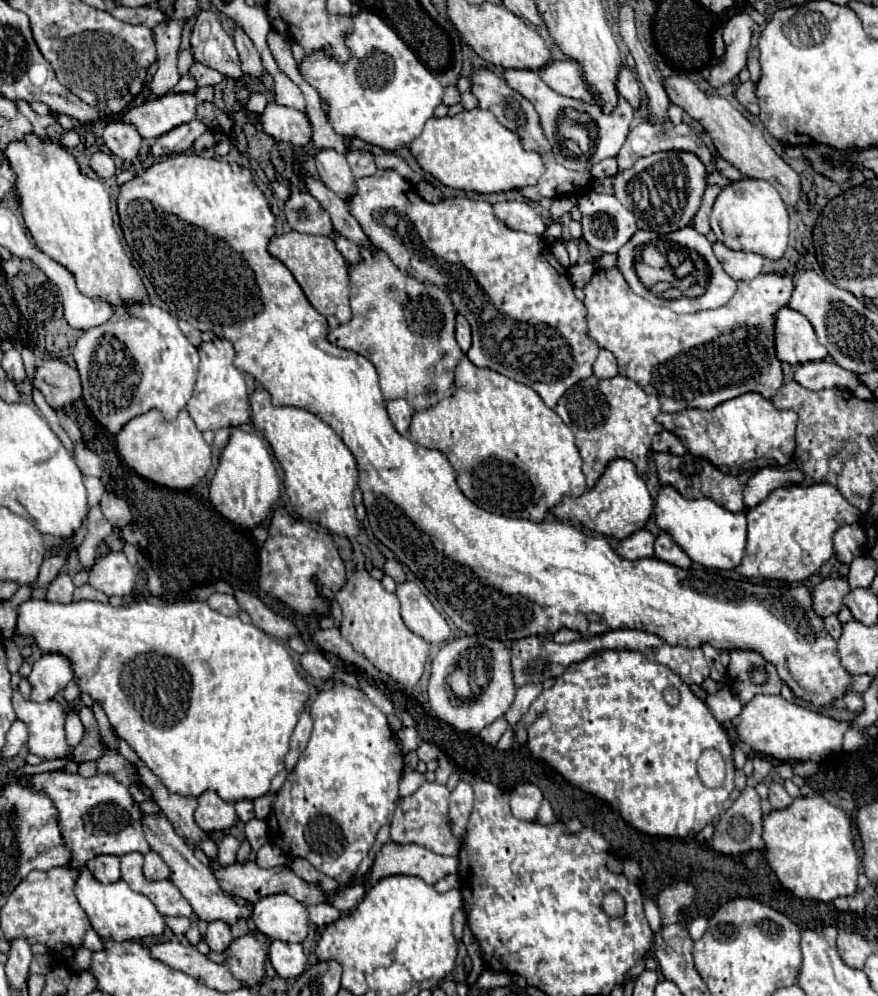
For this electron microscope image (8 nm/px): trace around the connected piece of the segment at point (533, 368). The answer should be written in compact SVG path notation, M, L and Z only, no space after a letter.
M377 168L377 172L369 178L359 178L357 180L357 194L353 196L353 202L347 202L349 204L349 210L353 210L353 216L357 218L357 222L361 222L365 234L369 234L371 242L383 250L391 262L405 274L421 280L421 282L427 282L427 284L435 284L439 288L443 288L445 292L449 292L449 298L455 306L455 310L467 318L467 322L471 324L471 330L473 330L473 344L469 348L469 352L465 354L475 366L479 368L489 368L489 370L495 370L507 378L513 378L529 388L533 388L541 398L543 402L549 406L549 408L555 408L557 400L563 396L565 390L569 390L573 384L589 378L593 374L593 362L599 354L599 346L587 336L587 330L585 330L585 306L581 300L575 298L573 294L573 284L569 282L569 276L567 276L567 270L555 260L555 256L551 254L551 246L547 244L547 240L543 236L531 236L531 234L525 234L525 232L519 232L519 230L513 230L509 226L505 226L495 214L493 214L493 204L487 202L487 200L472 200L468 197L455 197L445 198L437 204L429 204L425 202L415 190L409 190L409 182L399 176L393 168Z

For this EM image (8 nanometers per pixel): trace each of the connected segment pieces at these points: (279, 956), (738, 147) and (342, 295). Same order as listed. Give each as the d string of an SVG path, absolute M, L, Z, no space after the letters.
M279 940L271 942L269 960L275 972L285 980L301 976L307 964L307 956L301 944L289 944L289 942L279 942Z
M667 78L665 90L667 90L669 100L673 104L681 106L685 112L691 114L691 118L701 122L701 126L709 132L709 136L711 136L711 140L713 140L721 158L731 162L747 178L771 182L781 192L783 202L793 210L797 208L797 202L801 198L799 174L789 164L785 164L785 160L765 142L763 132L759 128L755 128L737 108L733 108L721 96L707 96L705 92L701 92L697 88L697 84L693 84L691 80L685 80L685 78Z
M287 232L281 236L271 238L269 242L271 256L279 258L295 276L299 286L303 288L307 300L313 304L313 308L323 314L329 322L329 328L337 328L351 320L351 308L349 308L349 264L337 250L335 242L329 236L311 236L301 232Z

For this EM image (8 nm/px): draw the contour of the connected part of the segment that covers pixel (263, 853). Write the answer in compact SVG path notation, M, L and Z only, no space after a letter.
M263 844L257 850L257 864L265 866L265 868L273 868L279 864L287 864L287 856L273 844Z

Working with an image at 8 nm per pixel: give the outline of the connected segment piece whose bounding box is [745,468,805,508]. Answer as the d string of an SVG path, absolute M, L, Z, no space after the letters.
M761 468L755 476L749 478L745 484L745 504L749 508L763 502L769 492L777 488L787 488L801 484L805 474L801 470L781 470L781 468Z

